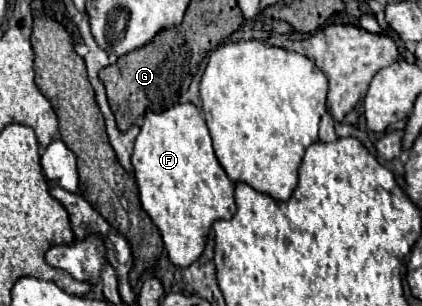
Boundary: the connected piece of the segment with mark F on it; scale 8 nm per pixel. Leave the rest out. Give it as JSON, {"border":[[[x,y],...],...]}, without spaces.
{"border":[[[176,104],[162,114],[146,112],[144,124],[140,128],[140,134],[134,144],[134,154],[132,154],[132,164],[136,172],[136,184],[140,188],[140,202],[152,222],[158,226],[164,248],[168,252],[168,260],[178,266],[186,268],[194,264],[204,248],[206,240],[210,234],[210,228],[216,220],[228,220],[236,212],[236,202],[234,202],[234,184],[226,176],[224,168],[214,156],[212,150],[212,140],[210,132],[206,128],[206,122],[200,114],[200,110],[194,104]]]}

